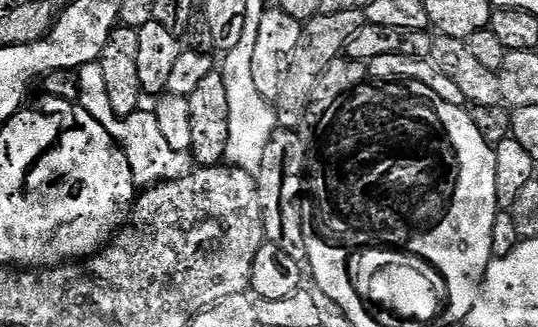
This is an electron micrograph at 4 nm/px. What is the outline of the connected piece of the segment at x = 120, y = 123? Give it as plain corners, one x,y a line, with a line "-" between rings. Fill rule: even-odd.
83,65
78,71
80,79
79,106
86,110
94,119
106,127
106,131
112,136
117,145
124,150
127,162
130,163
132,178
137,186
147,187
159,184
162,181
176,181
186,173
193,172
194,162
189,152
174,151
170,143
166,143
162,131
159,130
158,119
155,112
146,112
146,109
139,109
126,117
120,117
114,107
110,107
110,95
106,95
102,83
102,67
95,65

